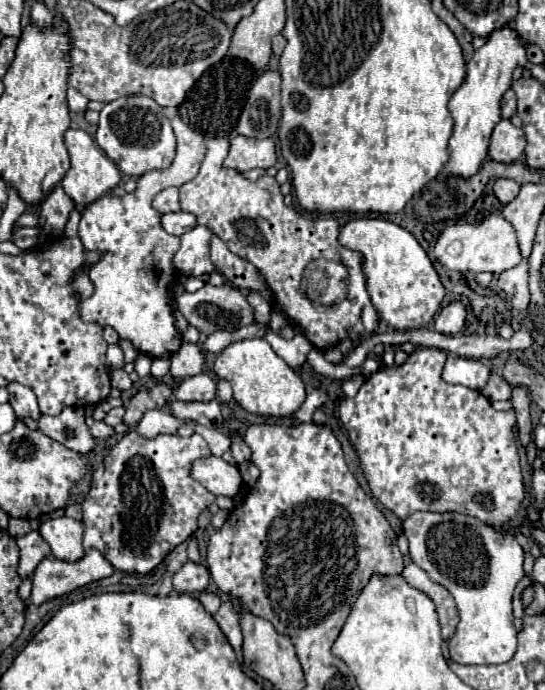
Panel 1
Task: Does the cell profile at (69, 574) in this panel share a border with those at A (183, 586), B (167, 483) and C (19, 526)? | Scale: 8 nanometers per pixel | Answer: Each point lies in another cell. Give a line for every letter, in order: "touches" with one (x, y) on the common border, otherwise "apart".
A: apart
B: touches (102, 556)
C: apart

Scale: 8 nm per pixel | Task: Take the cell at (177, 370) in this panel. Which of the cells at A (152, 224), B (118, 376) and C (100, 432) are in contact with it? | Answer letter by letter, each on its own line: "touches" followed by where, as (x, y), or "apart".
A: touches (177, 348)
B: apart
C: apart

